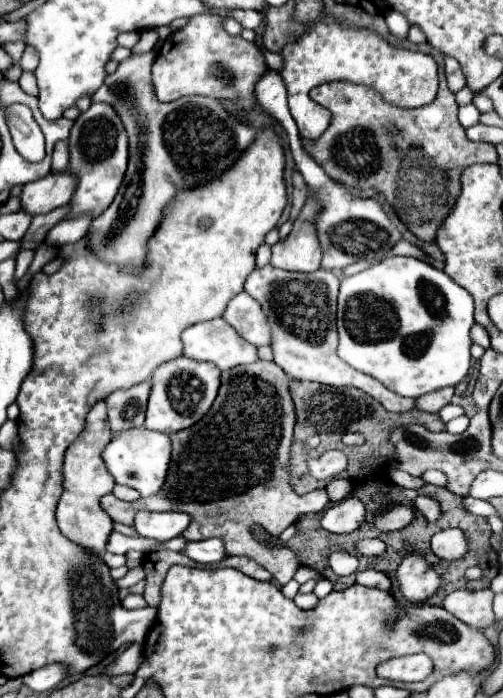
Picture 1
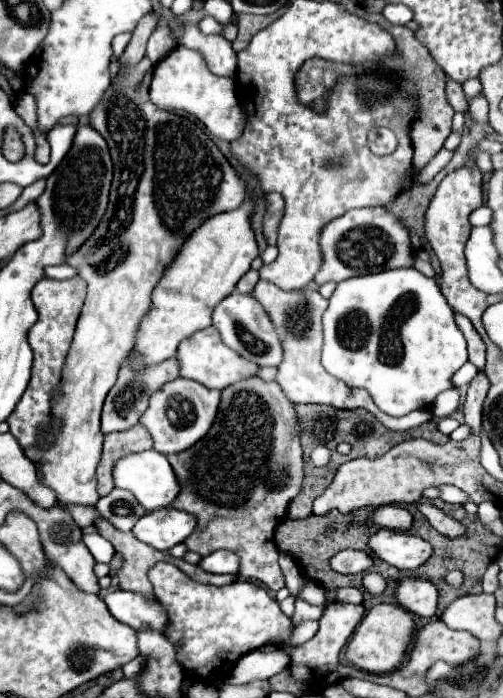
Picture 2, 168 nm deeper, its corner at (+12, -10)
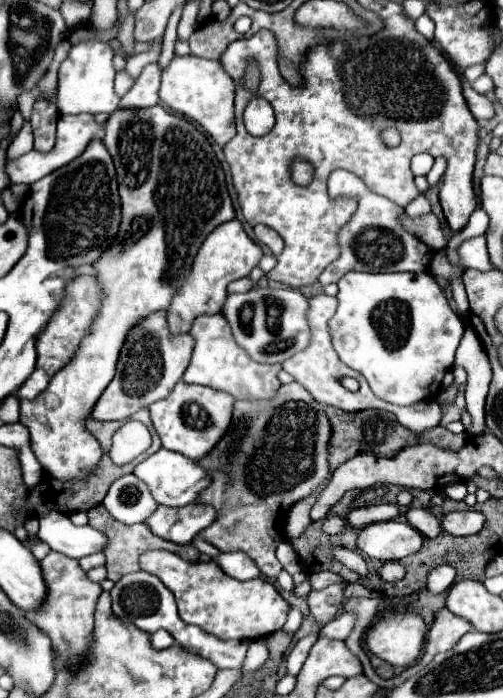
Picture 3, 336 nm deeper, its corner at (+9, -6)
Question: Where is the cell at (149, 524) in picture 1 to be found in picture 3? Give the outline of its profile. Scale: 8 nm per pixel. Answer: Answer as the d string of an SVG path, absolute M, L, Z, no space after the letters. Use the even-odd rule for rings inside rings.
M193 502L181 508L157 506L155 514L151 514L151 518L147 518L145 524L159 538L167 538L175 544L189 544L213 520L215 510L211 506Z

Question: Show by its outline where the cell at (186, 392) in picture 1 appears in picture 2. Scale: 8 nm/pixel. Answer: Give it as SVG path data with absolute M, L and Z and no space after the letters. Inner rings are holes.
M176 378L164 384L156 394L152 394L150 406L140 418L140 424L144 424L148 432L152 434L154 450L162 454L178 454L194 446L198 440L202 440L204 434L208 434L210 426L214 424L218 406L220 406L218 390L208 390L206 386L200 386L198 382Z

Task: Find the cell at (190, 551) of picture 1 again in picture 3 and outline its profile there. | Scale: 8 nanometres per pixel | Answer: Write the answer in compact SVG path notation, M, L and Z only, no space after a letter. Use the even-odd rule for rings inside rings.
M221 552L217 558L213 558L219 568L237 580L251 580L251 578L259 578L261 572L255 566L255 562L251 562L251 558L243 552Z

